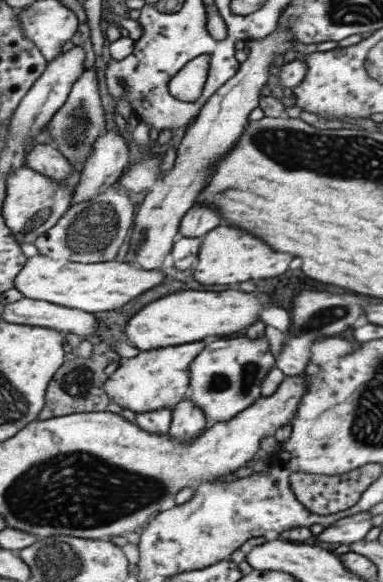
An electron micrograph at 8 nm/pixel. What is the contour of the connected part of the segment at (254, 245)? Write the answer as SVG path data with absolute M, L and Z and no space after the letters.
M218 226L204 234L198 249L198 266L194 268L194 280L200 284L236 284L254 278L272 278L286 272L292 256L274 252L270 246L254 238L252 234L234 228Z

